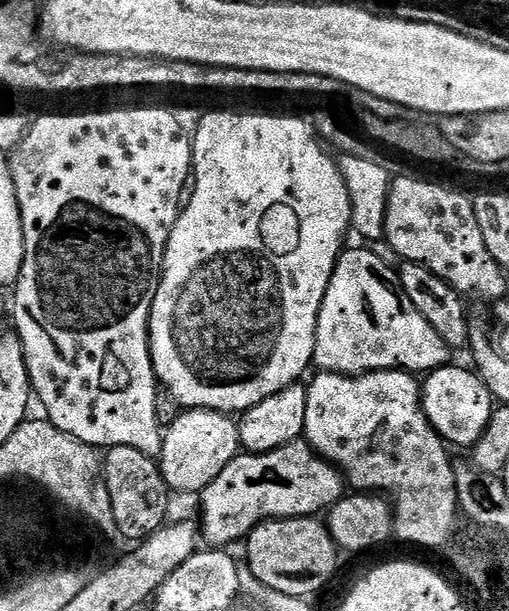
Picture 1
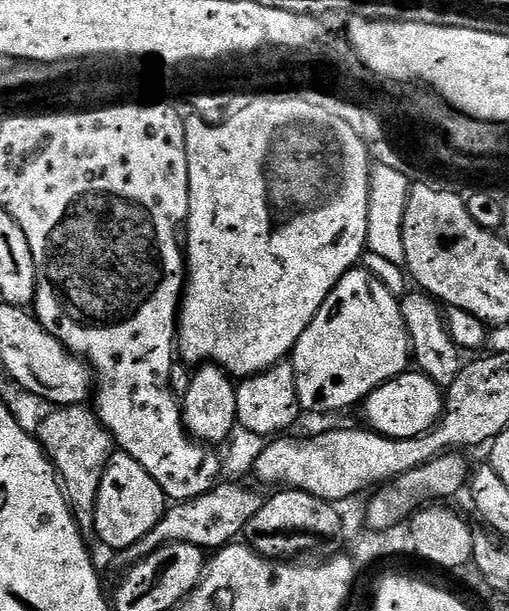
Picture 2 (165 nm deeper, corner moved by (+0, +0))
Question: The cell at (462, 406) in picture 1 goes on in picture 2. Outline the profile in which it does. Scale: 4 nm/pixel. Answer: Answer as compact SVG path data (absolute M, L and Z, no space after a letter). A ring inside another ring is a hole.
M405 370L380 388L375 388L368 399L363 401L364 416L368 419L367 427L392 440L414 438L434 427L444 415L445 393L440 387L419 370Z

